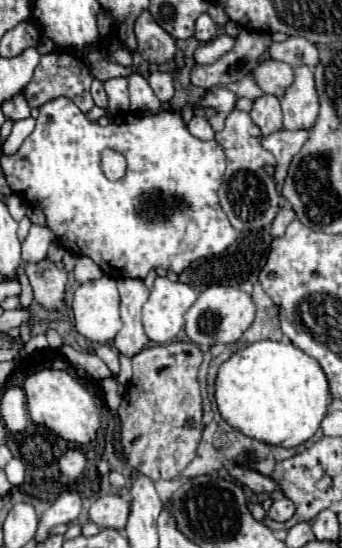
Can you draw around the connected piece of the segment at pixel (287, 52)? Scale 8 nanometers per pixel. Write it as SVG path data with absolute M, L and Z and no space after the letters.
M288 38L280 44L270 44L270 58L282 60L290 66L306 64L314 68L318 62L318 46L306 38Z

